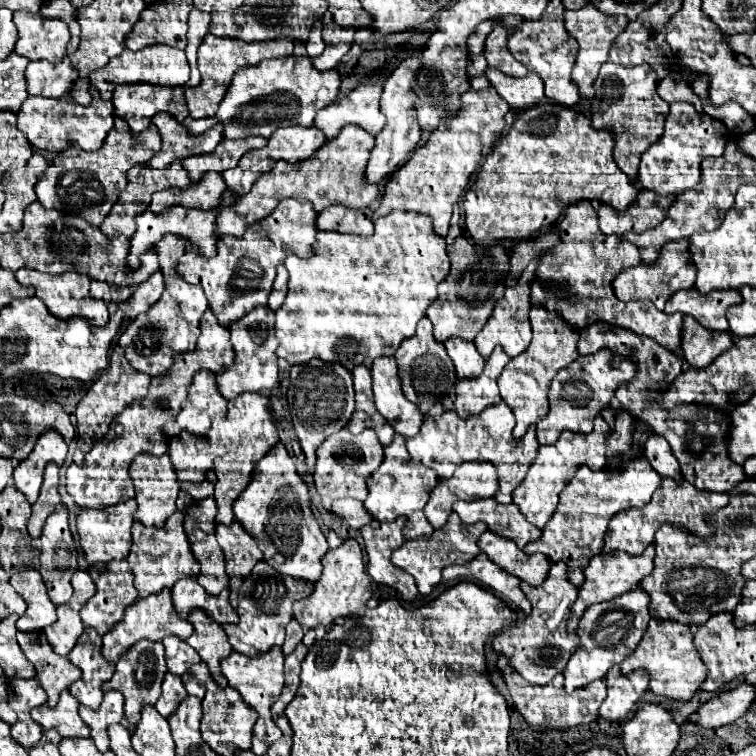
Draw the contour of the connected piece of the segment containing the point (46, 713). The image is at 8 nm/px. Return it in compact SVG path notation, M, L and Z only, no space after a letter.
M69 690L61 692L59 704L55 708L49 706L39 706L31 712L33 722L43 726L43 730L59 730L61 736L69 738L79 738L79 736L89 736L89 726L79 718L77 714L79 702L69 694Z

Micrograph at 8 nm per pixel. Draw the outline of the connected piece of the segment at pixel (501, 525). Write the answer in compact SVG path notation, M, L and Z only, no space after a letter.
M485 498L475 502L455 502L453 510L463 524L475 524L477 520L485 522L491 532L517 542L519 548L541 538L541 530L527 522L515 504L497 504L493 498Z

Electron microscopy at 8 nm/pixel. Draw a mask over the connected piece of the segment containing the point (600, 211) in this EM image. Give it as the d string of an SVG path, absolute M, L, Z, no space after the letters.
M599 204L597 208L597 216L599 216L599 228L603 234L623 234L623 232L645 232L653 226L633 226L631 214L629 212L615 212L605 204Z

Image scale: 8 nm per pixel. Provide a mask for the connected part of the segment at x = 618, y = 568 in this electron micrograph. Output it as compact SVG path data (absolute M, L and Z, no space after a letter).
M649 546L641 556L629 556L629 554L609 554L609 556L593 556L589 564L583 568L585 582L579 588L579 598L591 606L603 600L617 598L629 590L633 590L641 578L649 576L653 570L653 546Z

